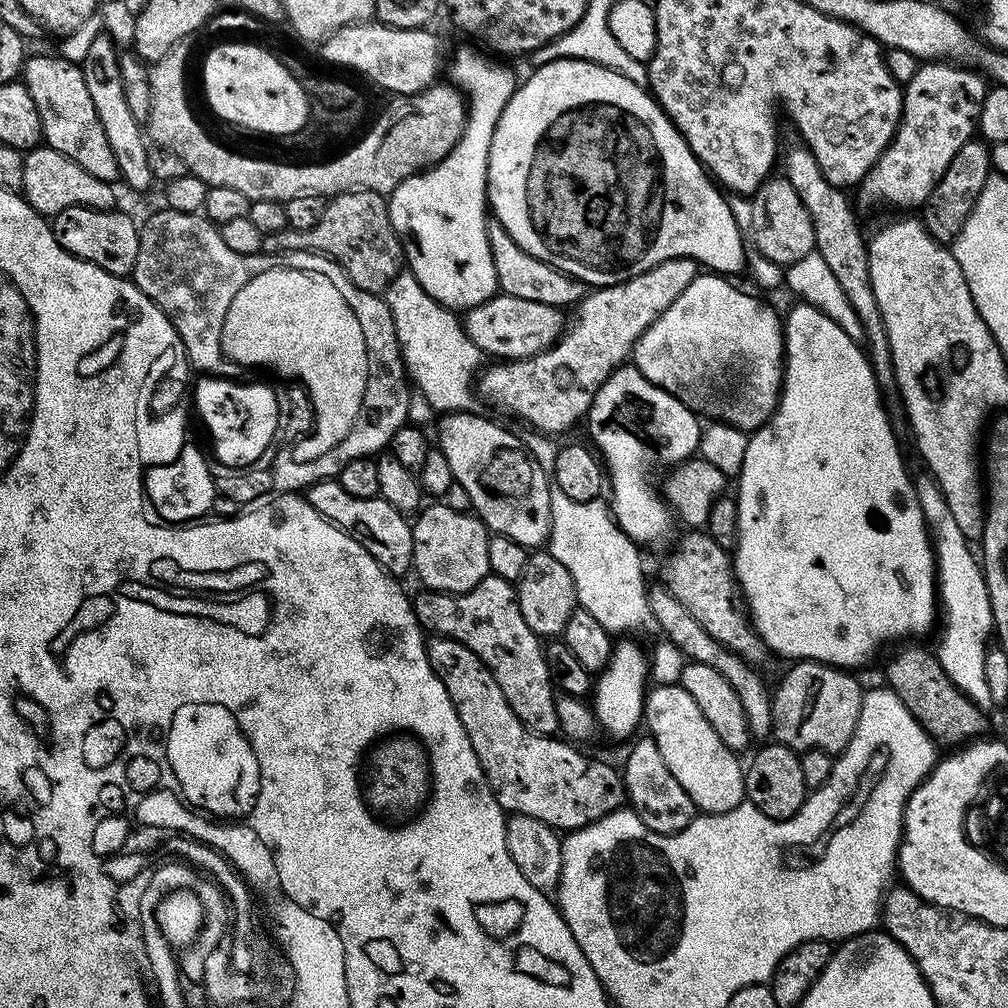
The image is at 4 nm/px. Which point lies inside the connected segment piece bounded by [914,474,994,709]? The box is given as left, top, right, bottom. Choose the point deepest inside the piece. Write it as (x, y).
(962, 592)

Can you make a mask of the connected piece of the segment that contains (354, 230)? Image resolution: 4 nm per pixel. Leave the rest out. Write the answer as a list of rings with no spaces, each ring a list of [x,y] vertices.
[[[342,192],[331,197],[324,205],[322,218],[318,218],[312,229],[287,227],[278,234],[266,234],[262,238],[262,249],[269,256],[294,250],[319,252],[340,264],[354,286],[377,294],[387,292],[390,282],[406,264],[400,235],[394,230],[388,213],[388,200],[378,192]]]

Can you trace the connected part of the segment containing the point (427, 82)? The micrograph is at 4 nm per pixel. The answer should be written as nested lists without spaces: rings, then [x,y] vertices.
[[[379,22],[348,24],[339,28],[319,45],[320,56],[332,64],[353,68],[368,80],[373,80],[388,94],[412,96],[437,83],[436,71],[441,71],[440,40],[424,28],[391,28]]]

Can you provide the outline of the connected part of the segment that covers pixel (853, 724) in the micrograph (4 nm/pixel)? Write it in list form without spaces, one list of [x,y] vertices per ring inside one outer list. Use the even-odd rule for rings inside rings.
[[[801,660],[780,680],[771,693],[772,733],[775,743],[785,744],[797,754],[822,750],[839,754],[854,738],[860,711],[864,705],[862,687],[851,671],[820,664],[816,660]]]

